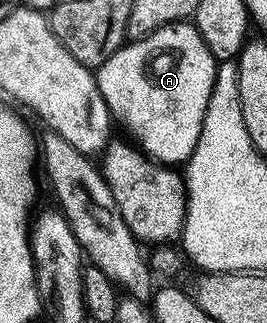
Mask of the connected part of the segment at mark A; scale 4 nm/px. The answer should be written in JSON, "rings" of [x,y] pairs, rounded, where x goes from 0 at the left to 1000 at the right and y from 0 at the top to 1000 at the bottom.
{"rings":[[[652,68],[607,80],[536,118],[479,127],[449,142],[393,198],[367,211],[378,232],[386,307],[419,356],[494,415],[502,449],[532,464],[554,489],[607,502],[644,520],[697,505],[738,458],[738,433],[753,421],[760,362],[783,322],[783,297],[805,269],[813,195],[783,161],[768,124],[712,68]]]}

